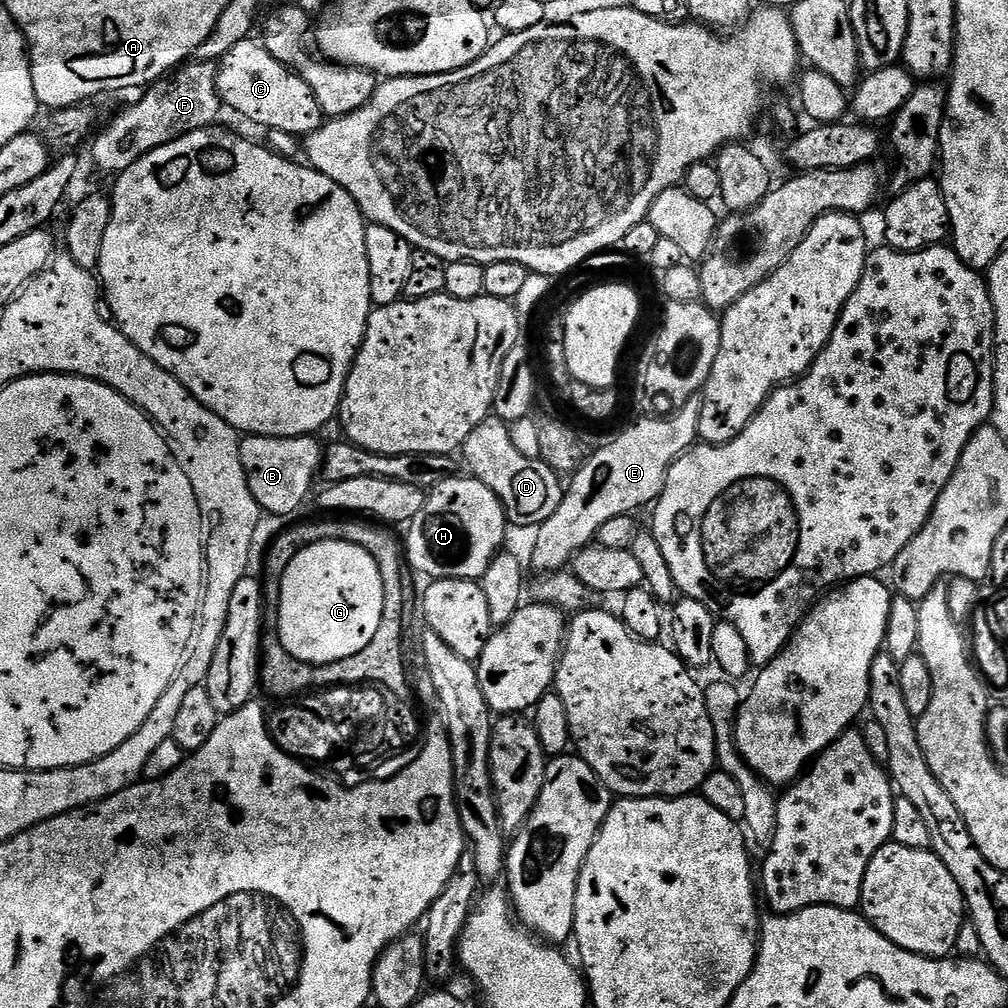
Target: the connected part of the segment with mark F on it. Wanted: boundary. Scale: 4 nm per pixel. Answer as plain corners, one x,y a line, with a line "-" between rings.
213,61
187,63
168,79
157,80
142,95
138,102
133,101
117,113
107,130
101,129
93,139
95,142
90,151
101,173
125,172
150,150
169,144
188,132
215,125
219,121
220,110
224,108
217,90
217,65

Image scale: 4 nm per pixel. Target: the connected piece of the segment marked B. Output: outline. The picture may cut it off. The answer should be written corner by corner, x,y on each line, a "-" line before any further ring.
245,435
240,441
242,464
250,486
250,494
265,513
272,516
292,516
308,500
312,483
324,467
325,445
311,436

